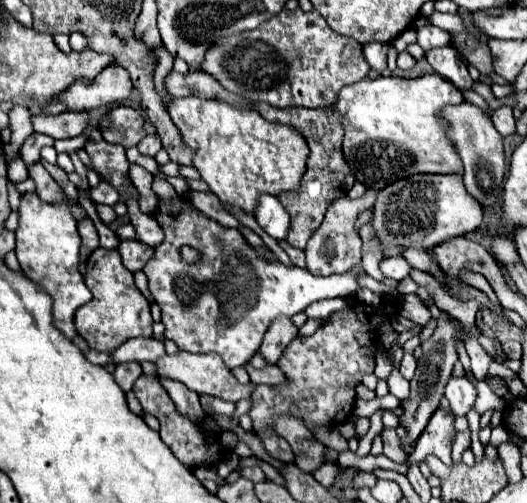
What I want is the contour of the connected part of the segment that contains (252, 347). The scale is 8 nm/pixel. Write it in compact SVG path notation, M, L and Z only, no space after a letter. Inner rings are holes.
M181 198L175 200L175 204L169 210L169 204L159 202L159 208L153 212L153 218L159 222L159 226L165 232L165 240L155 248L155 258L147 262L143 268L147 280L149 280L149 292L155 298L155 302L161 306L163 324L165 324L165 338L171 338L179 350L185 352L215 352L223 358L229 370L243 366L251 360L251 356L259 350L263 334L267 326L271 324L271 318L275 314L297 314L305 310L309 304L325 300L325 298L349 298L355 296L361 288L359 276L365 274L363 264L353 266L345 274L335 276L313 276L311 272L297 268L297 266L283 266L281 262L263 262L259 254L251 250L251 246L243 240L239 230L229 230L219 226L215 220L207 218L205 214L197 212L195 208L181 202ZM181 246L193 246L203 254L201 266L191 266L183 262L179 256Z

